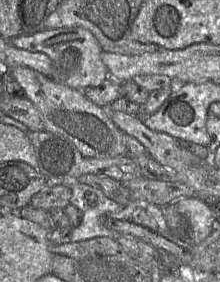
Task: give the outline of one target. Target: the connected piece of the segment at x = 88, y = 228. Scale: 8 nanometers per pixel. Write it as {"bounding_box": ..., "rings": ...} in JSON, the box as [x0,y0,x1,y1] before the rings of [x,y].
{"bounding_box":[70,181,124,242],"rings":[[[73,181],[70,187],[72,190],[70,203],[82,212],[81,224],[72,229],[71,242],[85,241],[95,237],[116,239],[121,235],[104,225],[104,215],[119,212],[124,208],[123,206],[90,185]]]}

